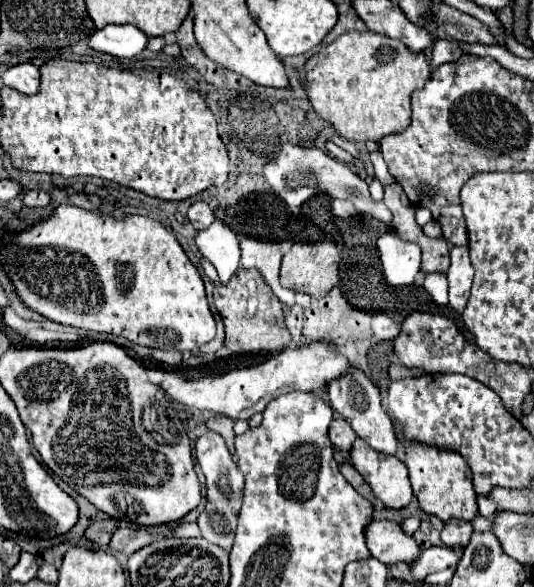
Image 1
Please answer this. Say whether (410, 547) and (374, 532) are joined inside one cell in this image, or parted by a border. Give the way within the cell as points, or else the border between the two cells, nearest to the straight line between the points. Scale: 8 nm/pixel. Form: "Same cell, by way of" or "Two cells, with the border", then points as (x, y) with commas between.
Same cell, by way of (391, 538)

